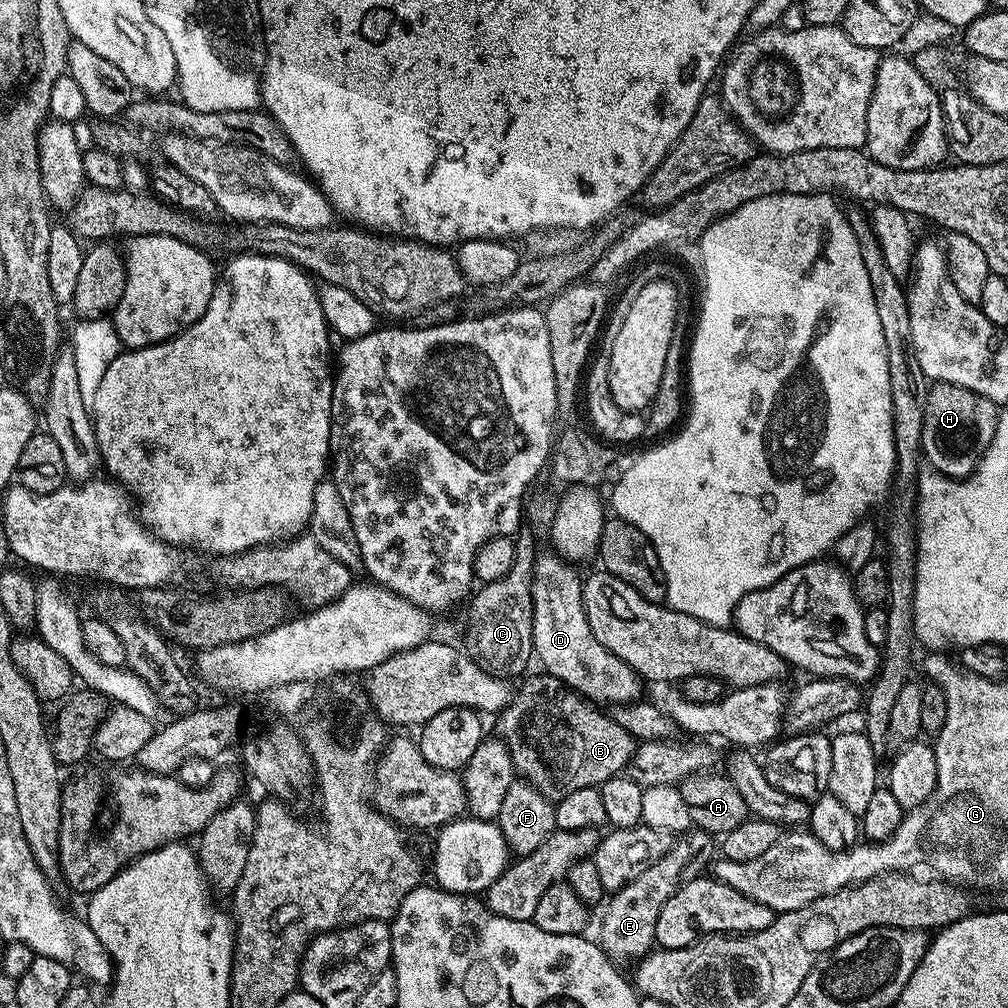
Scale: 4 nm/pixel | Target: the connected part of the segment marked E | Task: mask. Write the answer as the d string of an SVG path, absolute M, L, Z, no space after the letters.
M693 827L677 835L673 839L671 850L662 854L658 862L646 866L642 874L634 876L629 884L623 884L617 892L611 893L607 901L608 909L604 912L604 921L600 924L600 936L598 935L598 943L609 960L638 962L653 951L656 944L656 923L662 906L666 906L666 902L677 892L681 884L699 880L705 875L706 869L714 860L712 848L714 852L713 833Z

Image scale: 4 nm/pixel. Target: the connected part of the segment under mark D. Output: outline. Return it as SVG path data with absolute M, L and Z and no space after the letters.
M541 551L534 562L534 578L532 579L532 650L535 659L540 659L540 664L545 673L567 684L571 691L595 702L597 705L611 706L613 704L631 704L639 701L642 696L642 680L636 671L622 658L618 658L598 638L594 638L594 630L590 630L590 622L586 616L582 602L581 573L576 573L577 565L564 559L555 551Z

